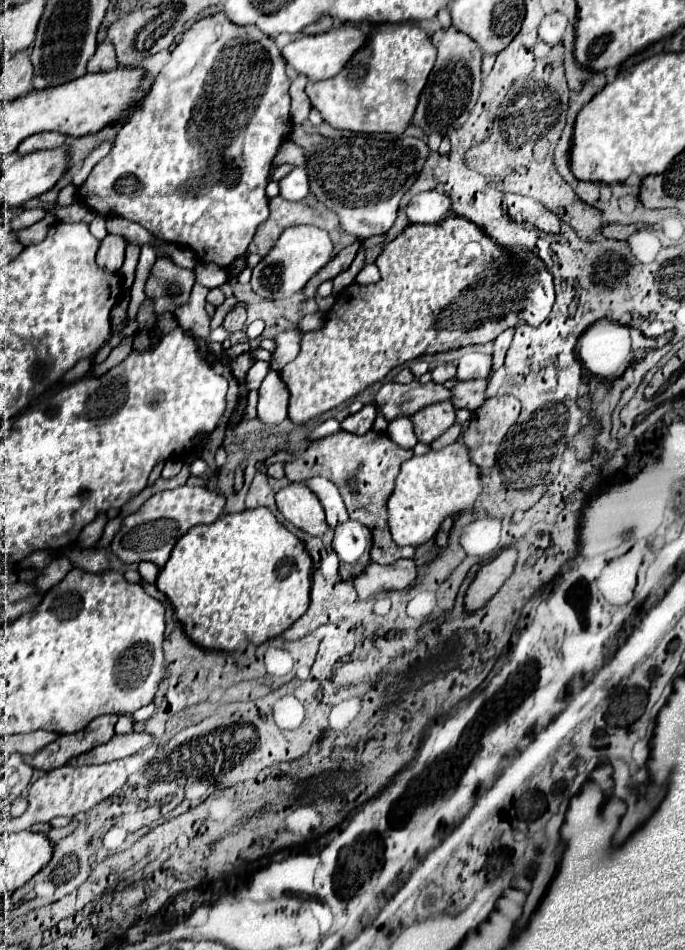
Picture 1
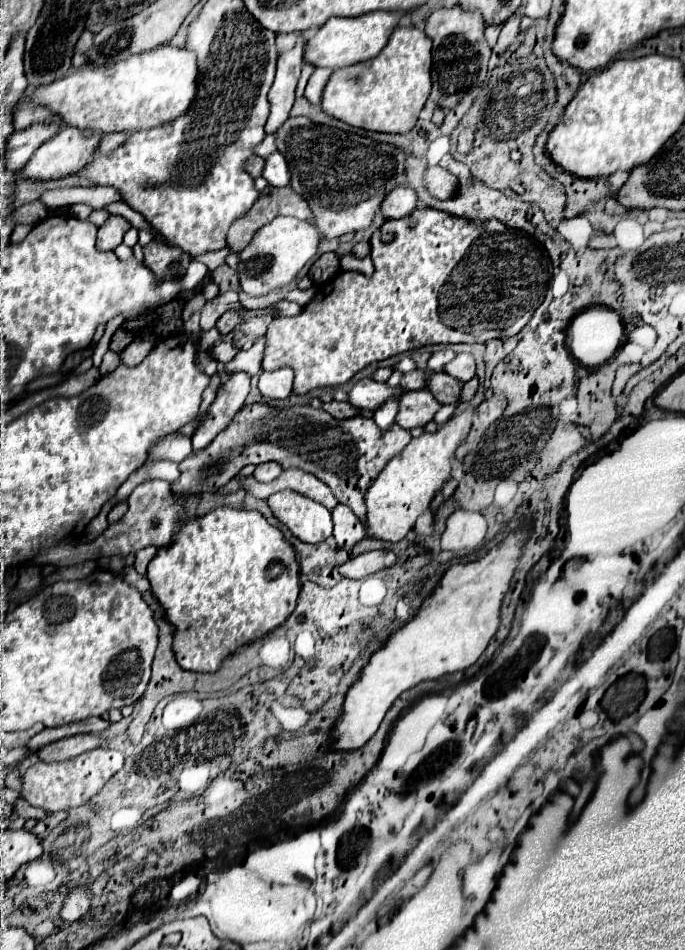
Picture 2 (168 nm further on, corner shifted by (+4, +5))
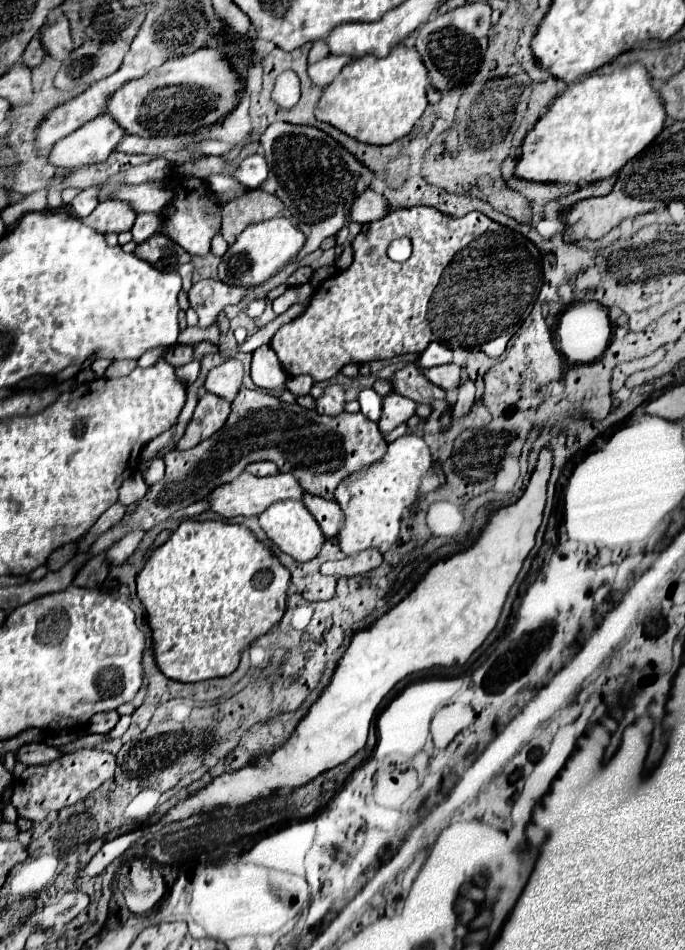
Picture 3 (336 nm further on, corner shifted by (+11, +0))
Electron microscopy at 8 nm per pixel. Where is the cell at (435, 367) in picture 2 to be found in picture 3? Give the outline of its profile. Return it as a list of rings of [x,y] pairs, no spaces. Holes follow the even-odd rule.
[[[429,343],[429,347],[419,355],[419,367],[423,369],[429,369],[429,367],[437,367],[437,365],[445,365],[445,363],[451,363],[453,361],[453,355],[451,355],[451,349],[443,347],[441,343]]]

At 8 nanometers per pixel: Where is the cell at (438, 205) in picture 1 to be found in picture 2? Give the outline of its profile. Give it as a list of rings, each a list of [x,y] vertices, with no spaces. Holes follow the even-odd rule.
[[[398,186],[388,194],[388,198],[384,198],[382,212],[386,218],[406,218],[416,210],[416,206],[418,206],[416,192],[412,188]]]

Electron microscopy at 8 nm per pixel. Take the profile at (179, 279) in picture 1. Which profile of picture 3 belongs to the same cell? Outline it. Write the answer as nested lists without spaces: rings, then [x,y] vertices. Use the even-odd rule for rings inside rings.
[[[159,231],[153,233],[147,241],[139,243],[133,253],[161,271],[175,271],[179,265],[191,259],[189,253],[177,247],[177,243],[171,243],[171,239],[167,235],[161,235]]]

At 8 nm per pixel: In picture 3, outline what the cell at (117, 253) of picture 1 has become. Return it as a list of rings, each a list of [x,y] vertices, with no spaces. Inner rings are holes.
[[[107,199],[107,201],[101,201],[99,207],[91,215],[83,217],[81,221],[105,235],[105,233],[131,231],[135,217],[137,217],[137,213],[133,211],[133,207],[127,201]]]

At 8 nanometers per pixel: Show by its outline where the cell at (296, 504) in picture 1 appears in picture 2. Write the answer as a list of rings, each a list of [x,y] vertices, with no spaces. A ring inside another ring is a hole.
[[[282,490],[268,498],[268,506],[272,514],[302,542],[318,544],[332,534],[330,510],[308,496]]]

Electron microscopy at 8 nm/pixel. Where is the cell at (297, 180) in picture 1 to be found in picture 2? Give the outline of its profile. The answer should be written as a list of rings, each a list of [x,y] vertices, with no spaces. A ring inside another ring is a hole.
[[[274,152],[272,156],[266,158],[266,166],[264,166],[264,178],[268,180],[270,186],[288,186],[290,182],[290,174],[288,174],[288,164],[284,162],[284,156],[280,152]]]

